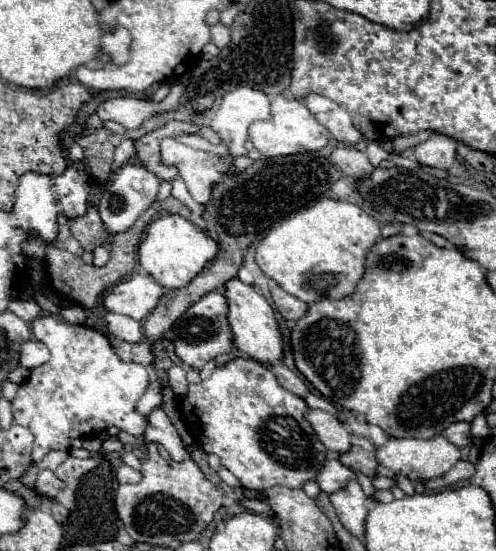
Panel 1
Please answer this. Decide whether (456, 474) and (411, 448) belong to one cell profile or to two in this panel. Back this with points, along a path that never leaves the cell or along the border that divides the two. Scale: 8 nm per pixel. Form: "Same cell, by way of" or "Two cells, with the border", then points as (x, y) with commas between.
Two cells, with the border (423, 484), (428, 480), (433, 480), (442, 477), (443, 475), (445, 475), (445, 473), (447, 473), (447, 471), (450, 471), (460, 460), (464, 458)

